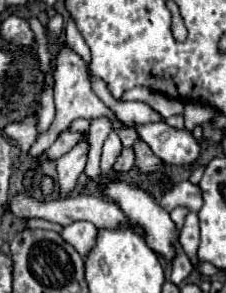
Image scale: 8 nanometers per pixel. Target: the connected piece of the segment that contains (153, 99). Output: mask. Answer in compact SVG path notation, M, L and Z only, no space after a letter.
M139 86L139 88L133 88L133 90L126 91L123 94L123 100L141 100L145 104L149 104L163 120L173 116L173 114L183 114L183 104L175 102L173 98L167 98L147 86Z

